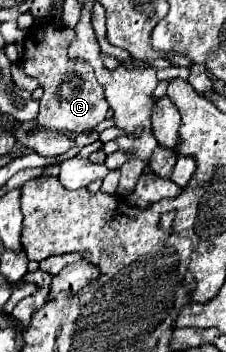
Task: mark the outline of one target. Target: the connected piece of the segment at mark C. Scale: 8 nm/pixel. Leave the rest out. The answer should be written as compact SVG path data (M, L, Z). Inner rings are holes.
M49 22L35 26L33 30L29 30L23 42L21 66L25 74L37 78L45 90L41 98L39 116L37 116L39 126L59 130L59 132L87 134L105 120L109 104L105 102L103 88L97 82L91 64L87 64L85 60L71 60L67 56L67 48L73 36L75 32L59 22L57 26L51 26Z

